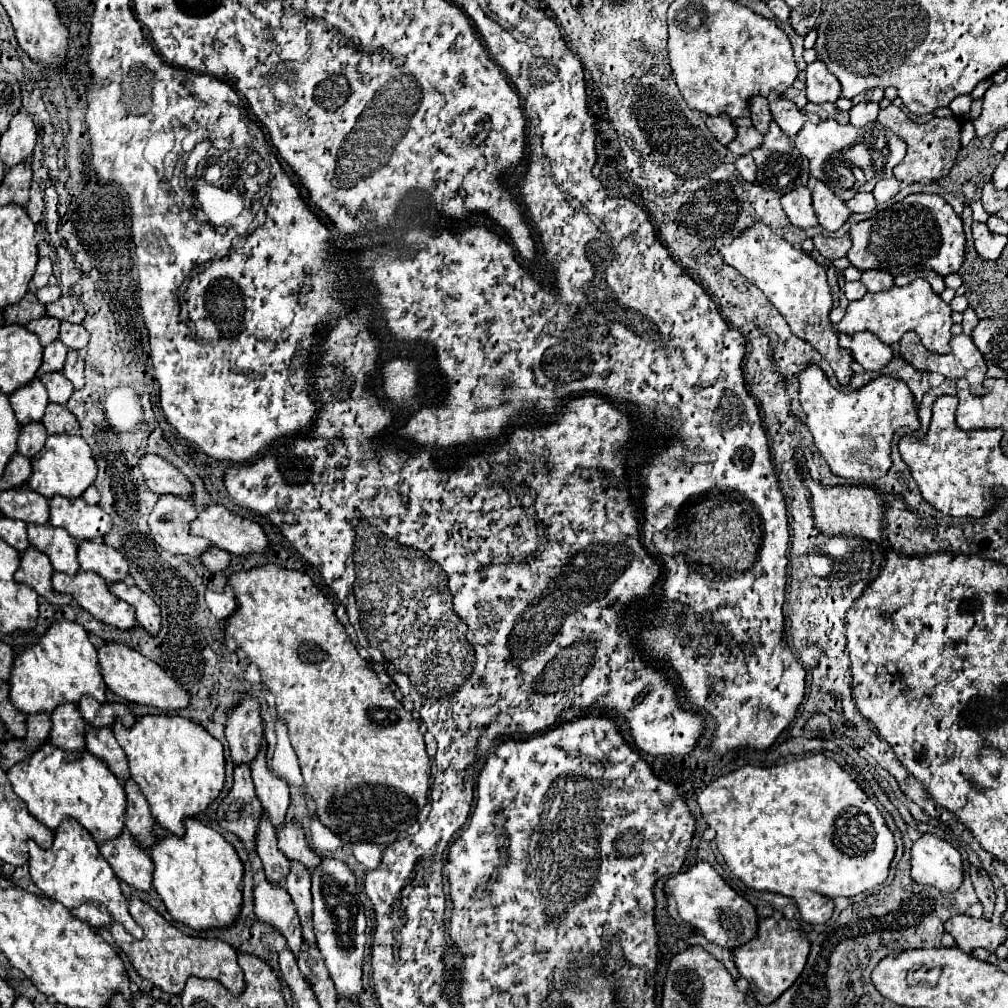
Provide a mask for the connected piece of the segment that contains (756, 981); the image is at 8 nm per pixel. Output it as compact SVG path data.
M781 915L759 919L757 937L737 947L733 951L733 961L741 977L751 983L751 991L761 1005L773 1003L783 991L787 991L793 981L801 975L809 955L809 941L795 921L789 921Z

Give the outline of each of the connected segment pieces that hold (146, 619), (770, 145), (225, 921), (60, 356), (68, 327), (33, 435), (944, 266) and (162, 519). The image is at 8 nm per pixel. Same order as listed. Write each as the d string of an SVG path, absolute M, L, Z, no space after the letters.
M117 581L115 585L109 585L109 589L115 597L119 597L135 607L137 623L141 627L145 627L153 635L159 631L159 619L161 619L159 605L149 595L145 595L141 589L137 589L135 585L129 585L125 581Z
M773 121L769 133L763 137L763 145L753 149L751 155L757 163L757 183L763 189L785 195L789 189L807 185L809 181L807 159L791 145L791 139Z
M195 817L185 819L185 835L167 835L151 849L153 887L163 899L171 917L195 931L231 925L241 909L243 897L243 863L217 831L203 825Z
M55 339L51 345L45 347L43 351L43 363L39 367L39 373L47 373L47 371L61 371L63 363L65 363L65 355L67 355L67 347Z
M61 323L61 333L59 339L69 347L69 349L83 349L89 343L89 333L83 325L73 325L73 323Z
M35 421L31 425L21 425L19 441L17 441L17 451L31 459L33 455L39 453L39 449L45 443L45 439L47 439L47 431L43 429L43 425L39 421Z
M907 195L875 217L851 225L849 237L853 247L847 259L861 271L883 269L891 275L907 275L919 269L933 269L939 275L949 275L961 267L965 255L961 219L939 195Z
M171 493L159 495L159 501L149 515L149 529L165 551L199 557L211 543L189 533L189 521L195 517L197 509L189 501Z

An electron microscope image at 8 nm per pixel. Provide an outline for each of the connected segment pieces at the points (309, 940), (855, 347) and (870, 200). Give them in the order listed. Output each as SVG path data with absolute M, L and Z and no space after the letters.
M291 863L291 873L287 875L285 889L291 895L295 911L299 913L305 943L315 945L315 933L313 933L313 923L311 923L311 909L313 909L313 905L311 905L311 873L303 865Z
M873 333L851 335L851 353L853 353L855 361L861 363L863 369L867 369L867 371L879 371L893 357L891 347L881 343L879 337L875 337Z
M857 193L853 199L845 201L845 205L851 209L851 213L869 213L875 209L875 197L873 193Z

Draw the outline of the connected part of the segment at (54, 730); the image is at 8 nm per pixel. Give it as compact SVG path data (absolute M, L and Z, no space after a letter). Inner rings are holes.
M59 705L51 713L51 733L49 733L49 743L59 745L61 749L67 751L83 751L85 749L85 739L83 739L83 729L85 721L79 717L77 705Z

